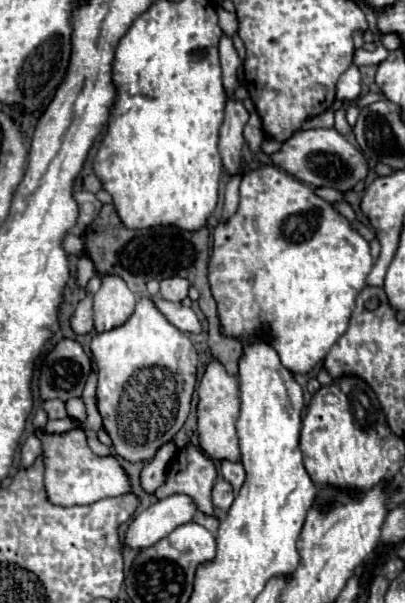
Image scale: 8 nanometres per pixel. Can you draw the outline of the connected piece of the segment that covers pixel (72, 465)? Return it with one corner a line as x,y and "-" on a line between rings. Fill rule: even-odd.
38,430
38,436
44,444
46,460
46,492
52,504
58,506
76,506
76,504
94,504
104,498
114,498
128,494
132,490
130,478
116,456
98,456
90,450
84,430
70,430
60,436
46,434

